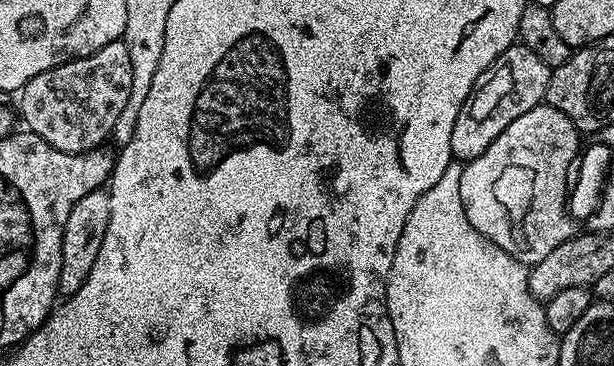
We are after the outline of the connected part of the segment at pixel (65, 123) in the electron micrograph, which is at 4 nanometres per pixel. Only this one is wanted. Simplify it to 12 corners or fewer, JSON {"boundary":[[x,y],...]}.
{"boundary":[[123,40],[18,93],[26,131],[62,152],[110,137],[132,90]]}

